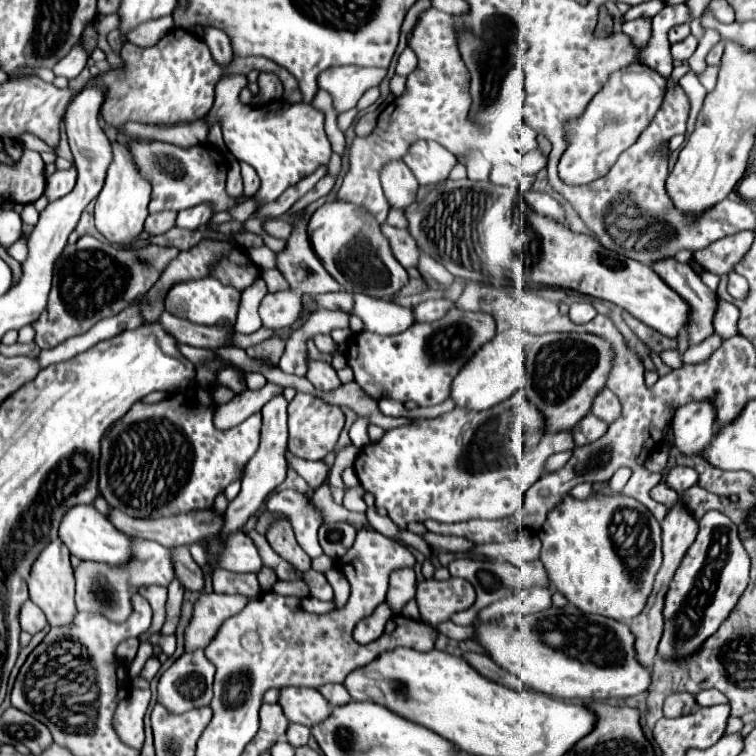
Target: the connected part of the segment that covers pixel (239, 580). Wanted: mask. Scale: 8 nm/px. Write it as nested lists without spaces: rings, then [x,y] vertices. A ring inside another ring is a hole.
[[[213,569],[213,589],[217,593],[245,593],[255,599],[259,595],[257,573],[231,573],[225,569]]]

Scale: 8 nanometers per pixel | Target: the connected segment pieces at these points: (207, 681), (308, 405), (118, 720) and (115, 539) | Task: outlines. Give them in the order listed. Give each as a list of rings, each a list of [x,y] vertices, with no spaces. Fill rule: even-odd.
[[[195,651],[191,655],[185,653],[161,675],[157,685],[157,703],[161,703],[169,713],[175,713],[175,715],[187,713],[197,707],[205,707],[211,703],[211,697],[213,697],[213,691],[211,691],[213,675],[215,675],[215,667],[205,659],[203,651]]]
[[[297,391],[297,395],[289,403],[289,449],[301,459],[321,461],[327,453],[333,451],[343,425],[345,415],[337,405],[325,403],[321,397],[315,397],[311,393]]]
[[[133,689],[127,699],[123,699],[113,715],[113,729],[117,737],[133,749],[141,749],[143,743],[143,717],[149,707],[151,691]]]
[[[73,505],[65,511],[61,525],[59,525],[59,539],[67,545],[71,555],[79,559],[89,559],[89,561],[103,561],[103,563],[113,563],[121,565],[131,559],[129,551],[129,537],[113,527],[113,523],[101,515],[93,505]]]

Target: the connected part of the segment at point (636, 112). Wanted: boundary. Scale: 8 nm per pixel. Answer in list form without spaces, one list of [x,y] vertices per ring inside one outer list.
[[[635,61],[629,67],[611,73],[607,83],[603,85],[603,89],[589,101],[585,115],[569,127],[569,147],[561,155],[561,161],[559,161],[561,181],[567,185],[585,185],[585,183],[591,183],[591,181],[603,177],[615,165],[617,157],[625,149],[629,149],[639,139],[639,135],[649,127],[649,123],[653,121],[655,113],[659,111],[659,107],[663,103],[665,91],[667,91],[667,81],[657,71],[643,65],[641,61]]]

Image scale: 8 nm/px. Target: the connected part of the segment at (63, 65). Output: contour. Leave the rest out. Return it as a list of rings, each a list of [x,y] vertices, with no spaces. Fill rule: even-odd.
[[[79,39],[77,47],[73,47],[61,61],[55,63],[53,73],[55,75],[63,75],[67,79],[73,79],[73,77],[77,77],[83,71],[87,59],[89,59],[89,55],[87,55],[87,51],[83,47],[83,39]]]

